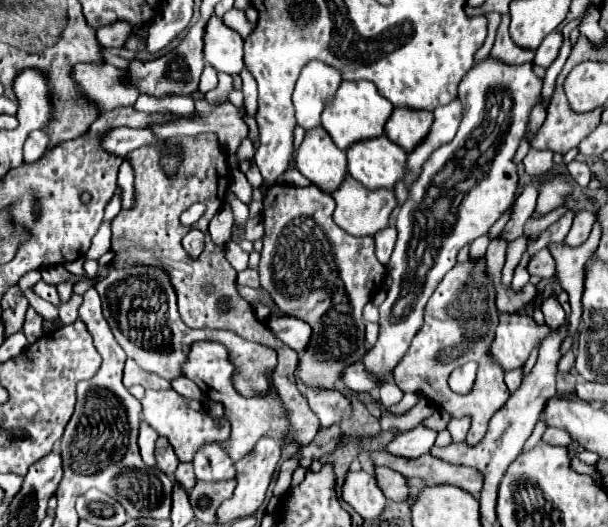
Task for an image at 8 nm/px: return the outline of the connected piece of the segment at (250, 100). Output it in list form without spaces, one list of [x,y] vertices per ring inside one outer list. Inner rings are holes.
[[[243,69],[241,79],[243,79],[241,91],[245,95],[245,111],[247,111],[249,117],[255,117],[257,115],[257,85],[255,85],[255,79],[247,69]]]

